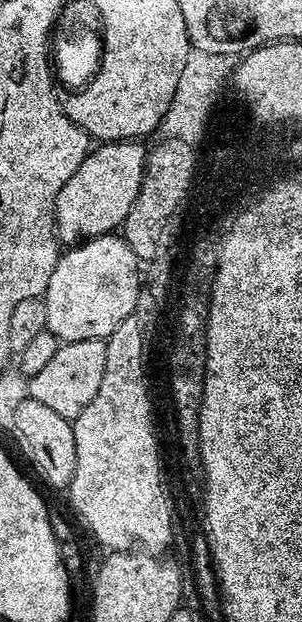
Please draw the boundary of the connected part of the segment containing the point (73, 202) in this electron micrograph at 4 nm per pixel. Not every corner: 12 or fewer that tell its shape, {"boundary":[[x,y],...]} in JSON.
{"boundary":[[134,139],[103,142],[61,186],[63,214],[91,208],[91,192],[119,214],[149,172]]}

